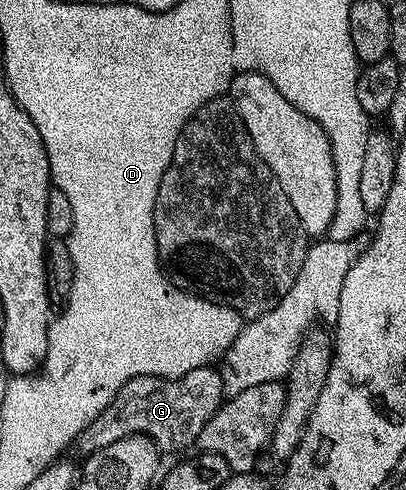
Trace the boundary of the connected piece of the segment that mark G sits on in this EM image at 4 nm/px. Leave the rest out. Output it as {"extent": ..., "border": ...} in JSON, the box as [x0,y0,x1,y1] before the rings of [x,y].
{"extent":[77,366,225,454],"border":[[[215,366],[189,370],[189,374],[176,380],[160,376],[138,376],[121,386],[113,402],[77,438],[77,447],[83,454],[100,451],[121,438],[145,436],[156,449],[163,452],[179,452],[194,445],[209,418],[225,399],[223,377]]]}

